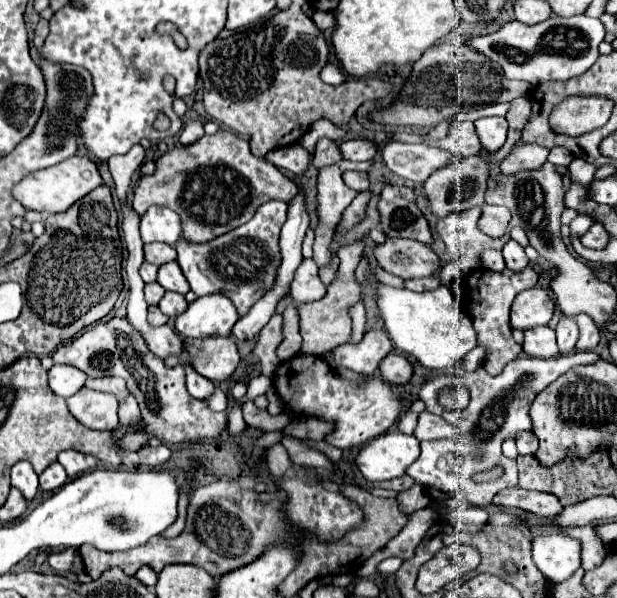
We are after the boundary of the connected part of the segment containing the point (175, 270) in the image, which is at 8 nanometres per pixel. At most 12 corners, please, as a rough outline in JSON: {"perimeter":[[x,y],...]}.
{"perimeter":[[176,261],[164,263],[158,283],[166,291],[186,295],[186,277]]}

